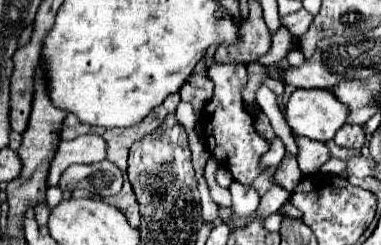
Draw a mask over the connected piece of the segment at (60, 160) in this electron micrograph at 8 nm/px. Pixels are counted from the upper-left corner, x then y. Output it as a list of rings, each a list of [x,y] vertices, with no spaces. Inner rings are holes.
[[[84,134],[68,142],[60,142],[58,152],[52,160],[48,186],[58,186],[60,176],[72,164],[94,164],[106,158],[106,140],[98,134]]]

